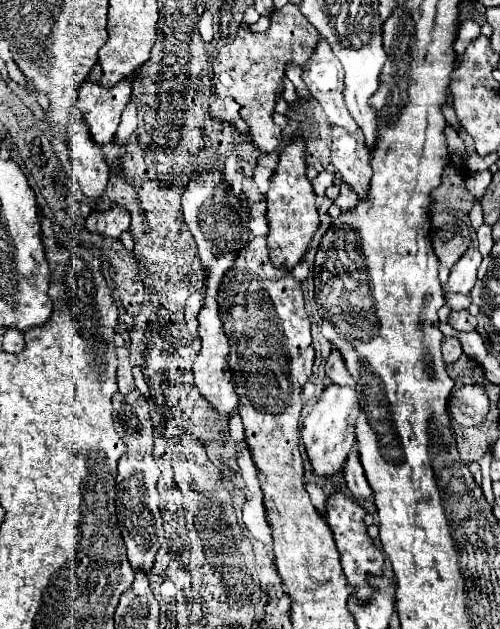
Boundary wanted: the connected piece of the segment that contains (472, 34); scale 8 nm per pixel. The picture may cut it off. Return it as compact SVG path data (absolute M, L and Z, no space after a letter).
M466 20L466 22L462 22L462 26L460 26L460 32L458 32L458 40L456 40L456 44L454 44L454 50L456 50L456 54L458 54L458 58L462 58L462 54L464 54L464 48L476 38L480 34L480 24L476 22L476 20Z

